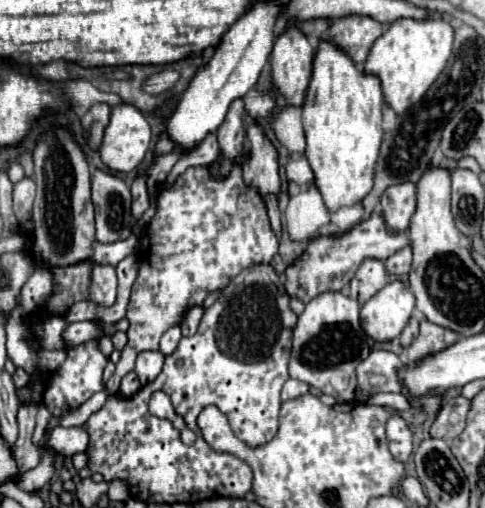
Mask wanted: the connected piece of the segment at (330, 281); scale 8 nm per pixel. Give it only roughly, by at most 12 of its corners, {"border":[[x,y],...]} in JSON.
{"border":[[382,215],[320,235],[286,267],[290,297],[342,291],[362,259],[408,245]]}

